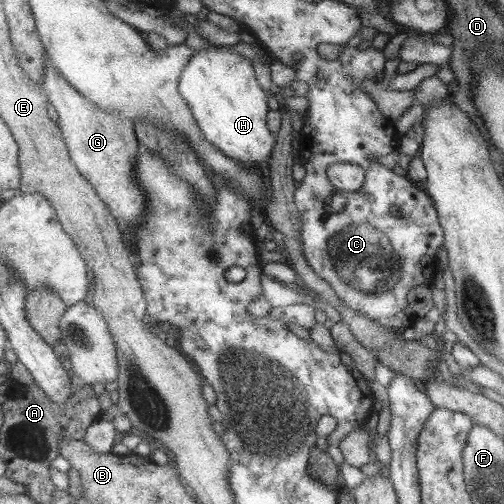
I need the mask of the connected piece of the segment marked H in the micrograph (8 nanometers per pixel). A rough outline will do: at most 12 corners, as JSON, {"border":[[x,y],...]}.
{"border":[[195,52],[177,90],[209,144],[266,173],[276,136],[250,60]]}

